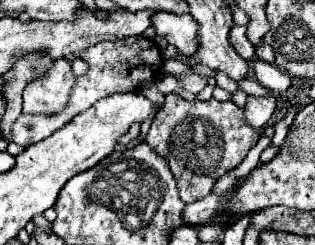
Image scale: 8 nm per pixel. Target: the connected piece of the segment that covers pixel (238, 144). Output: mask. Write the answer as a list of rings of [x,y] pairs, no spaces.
[[[165,95],[163,109],[155,115],[147,143],[163,155],[177,177],[179,195],[185,203],[195,203],[211,193],[215,181],[237,167],[247,151],[259,141],[261,129],[247,127],[243,119],[243,107],[233,101],[217,101],[211,97],[209,101],[187,101],[179,95]]]

